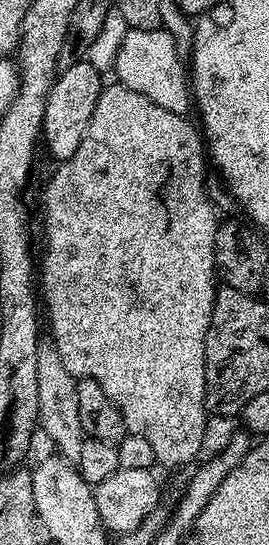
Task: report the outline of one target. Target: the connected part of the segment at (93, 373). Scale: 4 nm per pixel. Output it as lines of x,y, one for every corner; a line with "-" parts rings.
110,83
110,87
109,84
102,86
95,113
87,125
83,141
79,141
79,149
75,149
75,157
64,160
45,187
45,261
39,265
39,287
45,290
43,307
49,310
49,327
53,330
51,343
67,372
76,380
99,381
99,385
103,385
103,393
107,393
119,409
126,432
146,439
160,466
181,467
191,462
205,443
205,342
218,289
213,258
219,215
207,194
207,147
192,118
171,113
163,109
163,105
155,105
155,101
143,97
143,93
135,93
135,89
127,89
121,83

